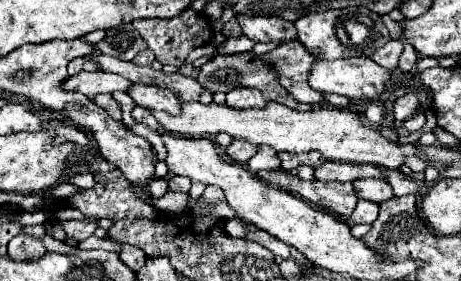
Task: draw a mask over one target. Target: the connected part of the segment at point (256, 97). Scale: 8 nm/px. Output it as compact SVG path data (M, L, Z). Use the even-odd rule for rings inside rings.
M236 88L226 94L226 104L234 110L248 110L248 108L264 108L268 98L256 88Z

